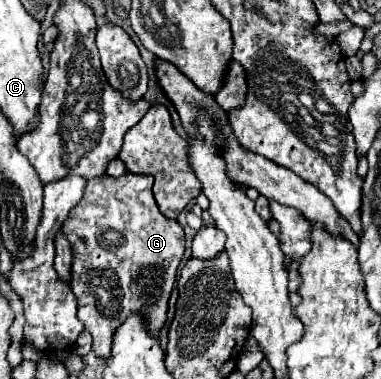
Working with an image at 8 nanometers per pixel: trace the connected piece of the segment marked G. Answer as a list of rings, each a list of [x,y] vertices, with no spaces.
[[[130,172],[122,178],[112,178],[106,174],[92,178],[84,188],[82,200],[70,210],[62,226],[74,254],[70,288],[78,300],[78,318],[94,338],[92,350],[104,362],[108,362],[112,352],[112,334],[128,316],[140,314],[154,338],[160,336],[160,328],[166,322],[168,300],[176,282],[178,264],[184,254],[184,228],[158,210],[152,196],[152,182],[152,176],[138,176]]]

